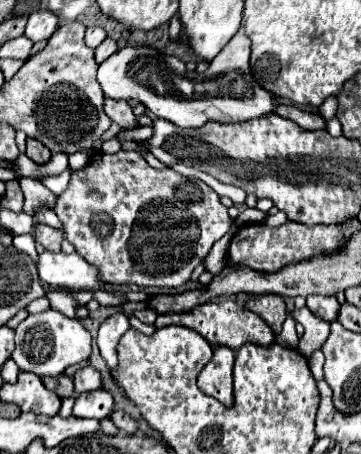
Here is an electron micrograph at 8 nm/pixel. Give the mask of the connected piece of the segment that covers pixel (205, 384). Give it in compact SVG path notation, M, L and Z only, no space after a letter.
M216 346L212 360L202 368L198 376L198 388L222 404L230 406L234 402L232 396L232 366L234 366L234 350L228 346Z

